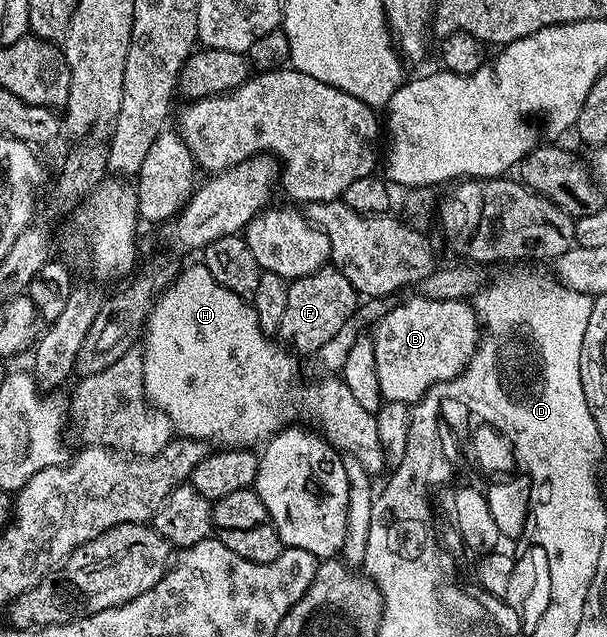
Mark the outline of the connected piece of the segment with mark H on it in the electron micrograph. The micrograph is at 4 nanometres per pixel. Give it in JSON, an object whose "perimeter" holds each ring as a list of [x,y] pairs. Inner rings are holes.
{"perimeter":[[[203,264],[197,266],[189,266],[180,271],[177,277],[169,283],[168,288],[157,295],[157,301],[153,303],[153,307],[149,312],[149,316],[145,321],[143,329],[143,346],[145,342],[145,350],[140,351],[143,360],[143,380],[145,381],[145,397],[156,409],[165,415],[165,419],[169,421],[170,427],[180,437],[196,438],[204,440],[206,443],[216,444],[221,448],[253,448],[258,444],[264,444],[273,437],[274,434],[285,429],[286,426],[296,423],[297,419],[297,362],[298,359],[284,345],[278,344],[268,334],[264,334],[259,328],[259,322],[255,316],[252,305],[246,299],[240,298],[235,294],[223,288],[223,284],[219,284],[215,280],[215,276],[211,276],[211,272],[207,272],[207,268]]]}

